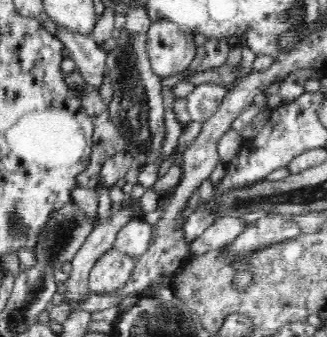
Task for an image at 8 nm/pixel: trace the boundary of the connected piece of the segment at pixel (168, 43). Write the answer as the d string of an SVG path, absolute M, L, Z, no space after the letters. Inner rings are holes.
M152 21L144 41L145 53L155 75L166 78L184 71L196 55L194 33L174 21Z

